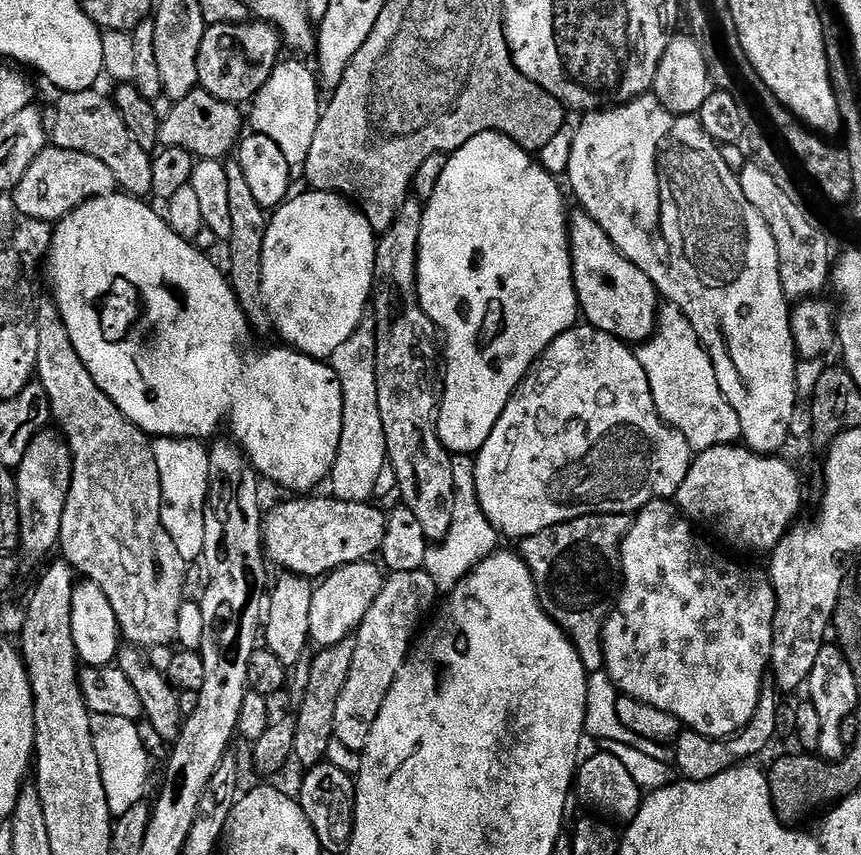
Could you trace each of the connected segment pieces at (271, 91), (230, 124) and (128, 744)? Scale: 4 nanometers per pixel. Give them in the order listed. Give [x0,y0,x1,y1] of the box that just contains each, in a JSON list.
[[250,58,322,170],[160,90,246,161],[92,715,148,817]]

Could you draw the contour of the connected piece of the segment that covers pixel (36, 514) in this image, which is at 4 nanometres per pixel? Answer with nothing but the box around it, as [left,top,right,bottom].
[15,430,72,564]

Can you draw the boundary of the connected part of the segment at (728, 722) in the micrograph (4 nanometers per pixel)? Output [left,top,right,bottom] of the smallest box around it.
[604,499,776,740]

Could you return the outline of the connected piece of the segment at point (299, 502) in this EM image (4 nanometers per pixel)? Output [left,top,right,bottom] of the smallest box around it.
[264,498,388,578]

